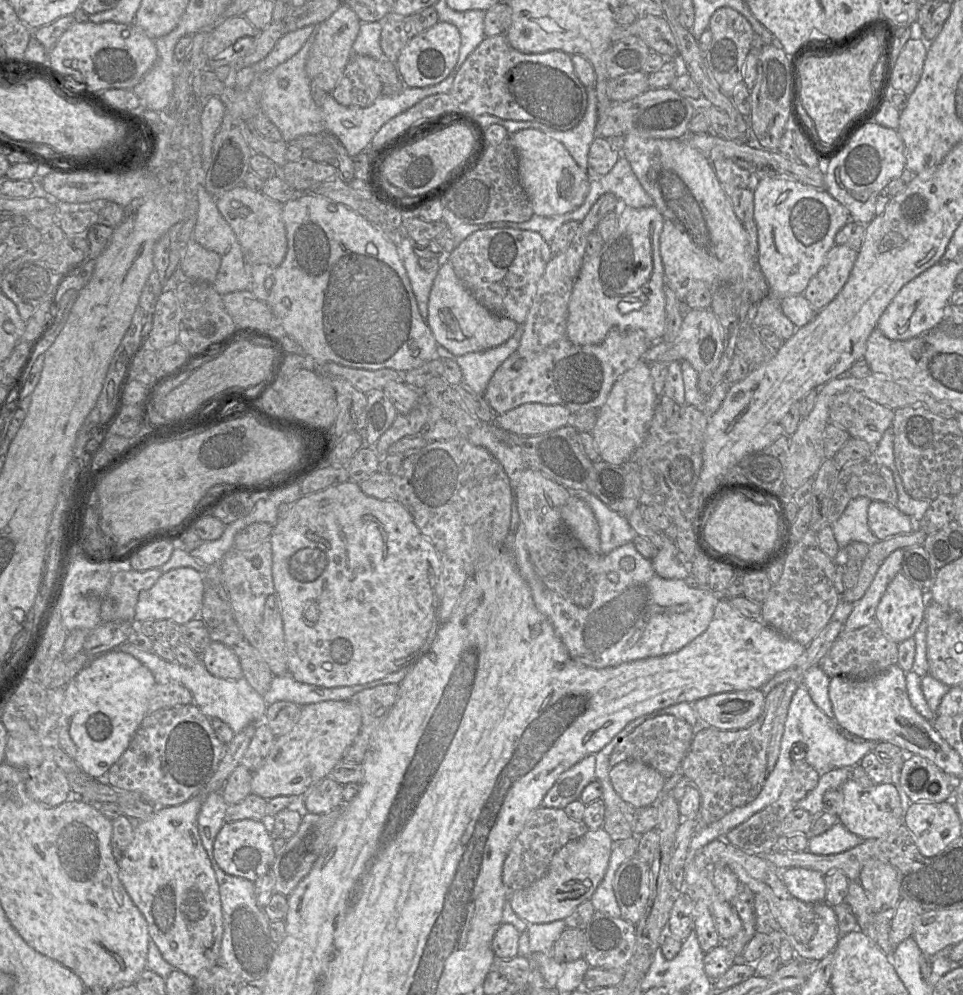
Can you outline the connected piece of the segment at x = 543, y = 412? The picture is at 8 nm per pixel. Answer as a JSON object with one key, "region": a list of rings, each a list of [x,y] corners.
{"region":[[[529,402],[497,415],[495,423],[521,436],[537,436],[566,426],[571,417],[572,413],[562,405]]]}

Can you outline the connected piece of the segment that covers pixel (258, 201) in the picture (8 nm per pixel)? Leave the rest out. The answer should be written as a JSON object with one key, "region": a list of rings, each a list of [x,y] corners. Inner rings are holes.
{"region":[[[239,186],[217,198],[216,205],[235,233],[247,264],[277,267],[282,263],[287,253],[287,235],[282,217],[283,204],[269,199],[261,192]]]}

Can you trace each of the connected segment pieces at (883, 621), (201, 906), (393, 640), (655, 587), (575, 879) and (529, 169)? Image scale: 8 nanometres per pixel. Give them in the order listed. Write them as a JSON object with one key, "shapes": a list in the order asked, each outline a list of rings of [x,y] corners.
{"shapes":[[[[900,571],[888,584],[875,613],[875,620],[885,636],[899,644],[914,637],[924,620],[926,605],[930,603],[918,586]]],[[[249,724],[235,734],[226,744],[224,755],[216,773],[203,791],[195,794],[188,801],[167,807],[156,807],[154,813],[142,820],[134,829],[133,840],[118,860],[119,879],[135,906],[144,916],[150,939],[158,947],[162,957],[175,969],[182,971],[193,979],[204,969],[219,964],[219,955],[223,936],[223,913],[216,874],[202,845],[198,831],[198,814],[204,798],[212,792],[222,792],[229,776],[241,764],[256,730],[256,724]]],[[[346,481],[302,495],[288,513],[273,525],[269,540],[272,544],[272,578],[280,601],[288,673],[295,680],[327,688],[364,684],[412,665],[430,648],[441,626],[442,562],[432,542],[423,535],[402,504],[368,496],[358,483]]],[[[481,429],[469,430],[467,440],[474,446],[484,448],[491,453],[502,465],[509,478],[512,490],[511,522],[503,550],[513,556],[516,566],[531,589],[537,609],[550,621],[572,659],[588,667],[606,668],[649,657],[660,657],[682,649],[708,628],[720,596],[708,588],[690,588],[683,579],[660,577],[654,570],[651,560],[645,558],[636,549],[633,539],[638,534],[629,524],[627,517],[610,509],[590,492],[572,493],[590,506],[600,529],[600,548],[603,555],[601,555],[601,566],[598,566],[598,573],[595,576],[593,601],[589,607],[582,608],[550,590],[543,583],[530,560],[525,541],[525,529],[518,512],[517,487],[523,472],[528,468],[521,455],[520,447],[508,446]]],[[[603,827],[588,830],[553,855],[546,873],[540,879],[510,894],[507,901],[515,914],[528,924],[564,920],[578,905],[592,897],[607,870],[612,848],[613,840]]],[[[523,129],[512,136],[519,161],[519,179],[537,216],[558,216],[580,207],[590,189],[590,177],[562,143],[537,129]]]]}

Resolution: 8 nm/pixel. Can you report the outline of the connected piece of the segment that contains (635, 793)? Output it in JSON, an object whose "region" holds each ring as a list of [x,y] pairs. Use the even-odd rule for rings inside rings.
{"region":[[[636,760],[611,767],[609,776],[618,795],[636,809],[652,805],[666,781],[657,770]]]}

